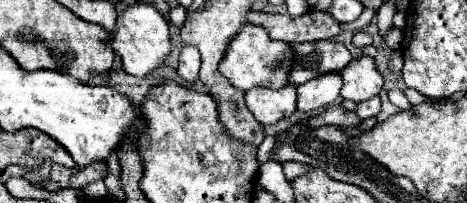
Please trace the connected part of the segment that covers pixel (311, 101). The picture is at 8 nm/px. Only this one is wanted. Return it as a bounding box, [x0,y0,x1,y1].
[298,72,342,112]

